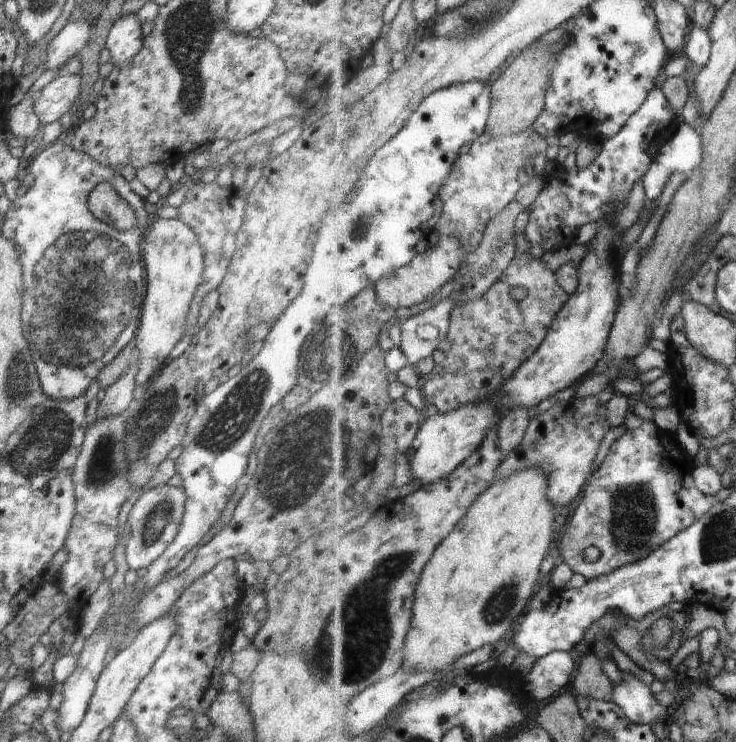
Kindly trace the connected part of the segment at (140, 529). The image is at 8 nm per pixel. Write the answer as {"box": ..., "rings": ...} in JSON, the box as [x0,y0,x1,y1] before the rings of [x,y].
{"box":[124,483,186,571],"rings":[[[168,483],[141,492],[127,517],[129,537],[125,541],[124,554],[129,568],[136,571],[148,568],[168,548],[179,531],[185,511],[185,500],[186,493],[182,486],[176,487]]]}

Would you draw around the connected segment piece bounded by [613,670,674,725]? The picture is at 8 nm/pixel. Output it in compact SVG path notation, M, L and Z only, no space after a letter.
M623 672L623 681L615 684L614 700L626 711L636 724L654 724L656 721L669 720L674 709L667 709L642 678L636 674Z

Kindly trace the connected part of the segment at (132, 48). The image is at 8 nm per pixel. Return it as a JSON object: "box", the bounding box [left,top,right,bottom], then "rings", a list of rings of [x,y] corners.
{"box":[105,14,143,66],"rings":[[[128,14],[117,18],[106,42],[105,49],[110,52],[111,63],[114,66],[124,66],[134,60],[143,46],[143,32],[136,15]]]}

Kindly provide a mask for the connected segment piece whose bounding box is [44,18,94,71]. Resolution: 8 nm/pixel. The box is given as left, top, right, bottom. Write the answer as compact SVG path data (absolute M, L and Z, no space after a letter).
M83 18L66 24L47 45L44 70L64 70L66 61L90 41L92 26L94 22Z

